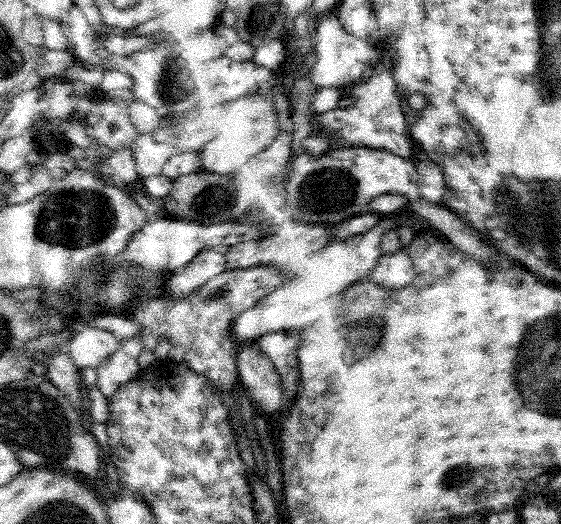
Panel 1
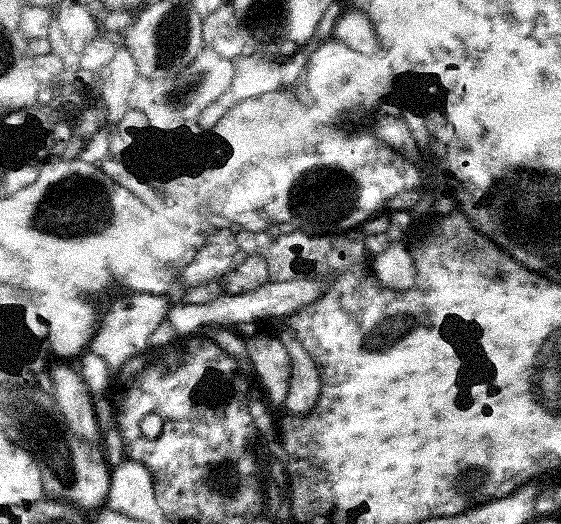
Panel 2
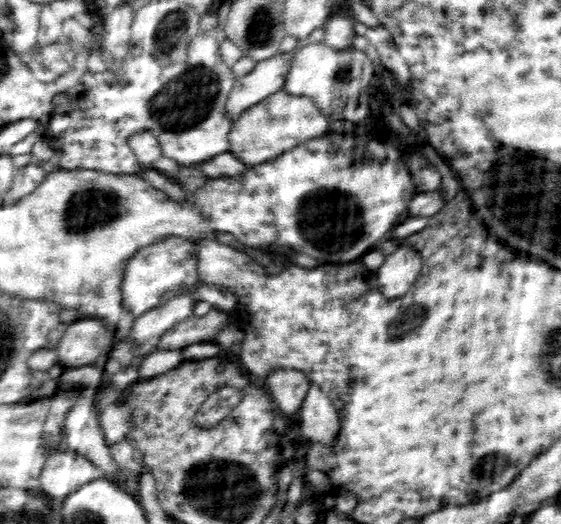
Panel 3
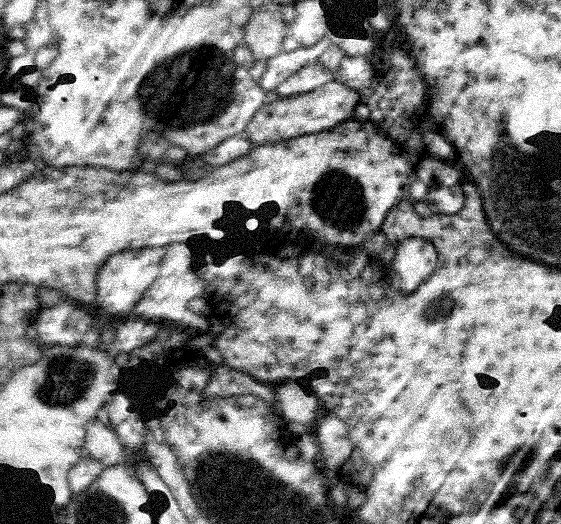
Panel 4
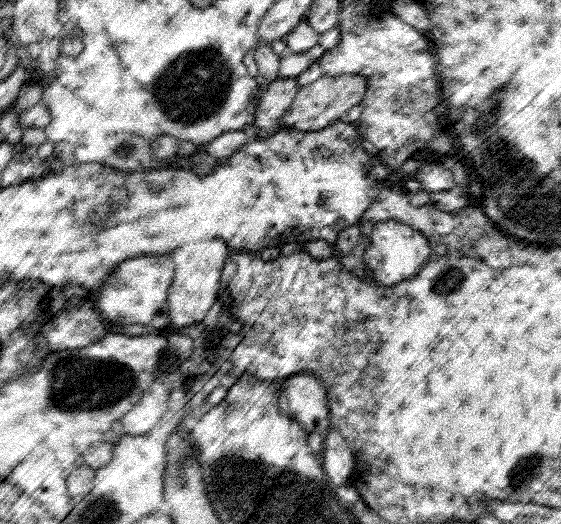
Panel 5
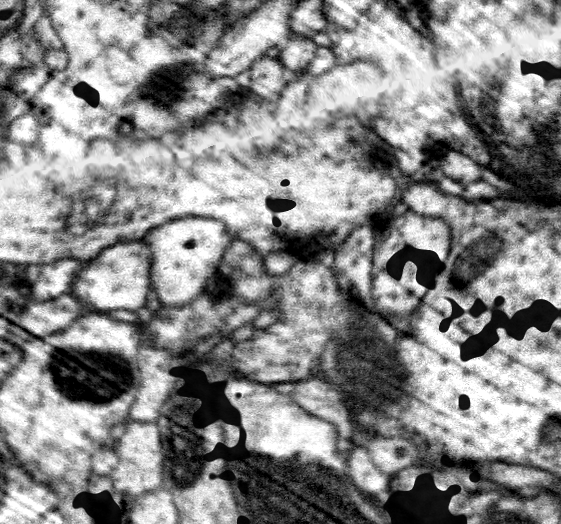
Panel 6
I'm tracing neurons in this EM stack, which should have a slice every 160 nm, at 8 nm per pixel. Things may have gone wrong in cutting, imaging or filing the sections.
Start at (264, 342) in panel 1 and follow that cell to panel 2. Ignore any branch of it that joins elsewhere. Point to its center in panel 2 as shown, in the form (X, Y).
(303, 391)

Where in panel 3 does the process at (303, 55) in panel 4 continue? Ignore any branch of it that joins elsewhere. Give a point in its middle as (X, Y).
(267, 78)

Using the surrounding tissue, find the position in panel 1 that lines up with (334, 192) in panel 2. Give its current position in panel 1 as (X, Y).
(338, 186)

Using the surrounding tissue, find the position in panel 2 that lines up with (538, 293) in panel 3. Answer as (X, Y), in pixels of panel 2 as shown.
(559, 305)

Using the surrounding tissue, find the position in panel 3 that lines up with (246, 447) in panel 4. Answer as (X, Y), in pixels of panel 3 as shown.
(244, 450)

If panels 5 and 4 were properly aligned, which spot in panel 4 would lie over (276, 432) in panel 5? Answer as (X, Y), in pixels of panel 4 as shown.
(275, 432)

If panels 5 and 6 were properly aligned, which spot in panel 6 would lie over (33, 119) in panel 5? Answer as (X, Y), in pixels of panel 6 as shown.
(9, 127)

